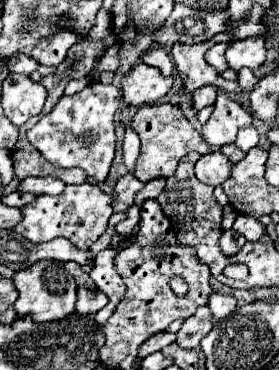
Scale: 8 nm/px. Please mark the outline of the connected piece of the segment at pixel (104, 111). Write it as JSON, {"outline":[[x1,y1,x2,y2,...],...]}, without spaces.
{"outline":[[91,82,83,88,83,92,61,96,57,106,53,106,49,114,43,114,39,122,27,130,27,138,53,166,83,168,87,176,103,182,115,156,115,112,119,104,121,92,117,86]]}

